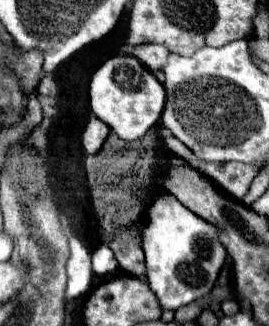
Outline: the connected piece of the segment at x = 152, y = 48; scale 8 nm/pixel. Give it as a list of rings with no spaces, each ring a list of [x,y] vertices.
[[[143,44],[143,46],[133,46],[131,54],[135,54],[137,60],[141,60],[151,72],[159,72],[169,56],[169,50],[165,50],[165,46],[161,44]]]

